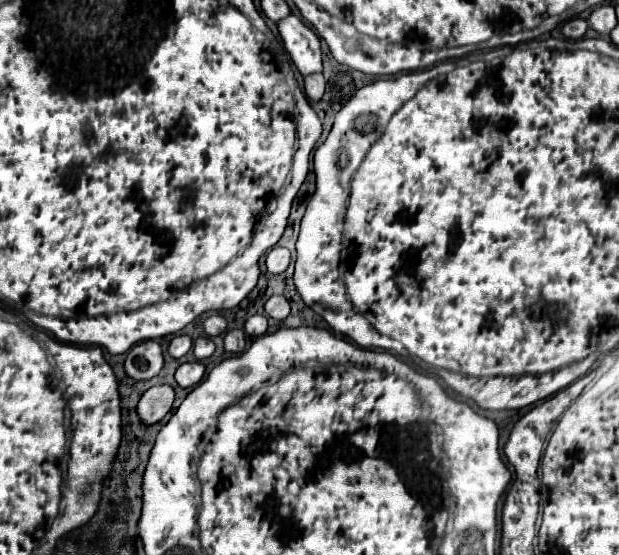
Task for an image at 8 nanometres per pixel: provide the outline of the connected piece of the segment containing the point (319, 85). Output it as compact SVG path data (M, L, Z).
M312 74L304 78L304 92L310 100L318 102L324 96L324 88L326 88L326 80L322 74Z

